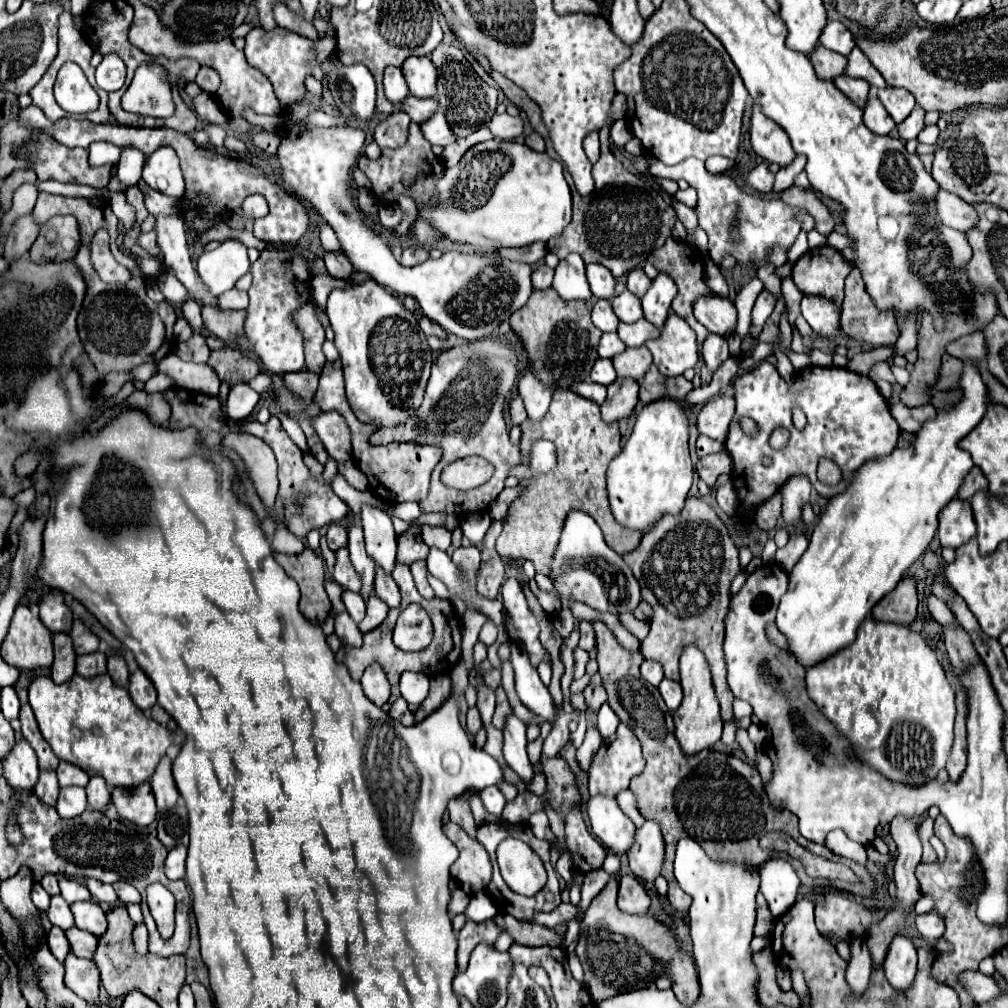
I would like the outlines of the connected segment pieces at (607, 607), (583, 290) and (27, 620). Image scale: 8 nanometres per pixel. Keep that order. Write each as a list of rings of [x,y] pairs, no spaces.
[[[578,509],[568,511],[568,517],[564,519],[548,577],[556,583],[556,593],[560,595],[562,605],[568,605],[568,601],[580,601],[596,611],[624,613],[634,611],[640,603],[640,585],[636,577],[624,559],[606,545],[598,523],[588,513]]]
[[[570,253],[566,259],[558,263],[552,287],[564,301],[574,301],[574,299],[588,301],[592,297],[592,291],[586,281],[584,261],[578,253]]]
[[[18,605],[10,631],[2,643],[2,657],[18,669],[50,667],[54,661],[52,635],[26,605]]]

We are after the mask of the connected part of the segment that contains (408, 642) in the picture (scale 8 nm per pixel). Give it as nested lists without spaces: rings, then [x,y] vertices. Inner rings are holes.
[[[409,605],[394,627],[394,645],[402,651],[422,651],[433,638],[433,625],[420,605]]]

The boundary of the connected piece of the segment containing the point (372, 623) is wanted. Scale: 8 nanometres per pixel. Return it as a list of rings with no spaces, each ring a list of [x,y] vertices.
[[[372,595],[368,601],[366,601],[368,609],[366,609],[366,617],[364,621],[358,625],[362,633],[368,633],[372,629],[376,629],[378,625],[384,623],[386,615],[388,615],[388,605],[384,605],[384,601],[380,601],[376,595]]]

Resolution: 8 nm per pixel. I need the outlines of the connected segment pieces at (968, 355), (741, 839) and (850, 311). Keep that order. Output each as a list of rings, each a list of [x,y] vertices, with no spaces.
[[[976,331],[972,335],[966,335],[966,337],[960,337],[958,341],[950,343],[946,347],[946,353],[966,361],[966,359],[972,359],[972,361],[982,361],[986,359],[986,341],[984,341],[984,333]]]
[[[600,621],[594,623],[594,631],[596,631],[600,677],[608,691],[608,705],[620,717],[620,721],[634,731],[634,735],[642,743],[646,769],[642,775],[632,779],[630,791],[636,795],[636,807],[642,813],[642,817],[656,821],[664,835],[666,861],[662,867],[662,875],[666,877],[668,887],[670,887],[668,901],[676,911],[686,913],[692,903],[692,899],[688,897],[688,893],[680,889],[672,873],[676,843],[682,837],[692,837],[694,841],[698,841],[700,847],[706,849],[708,857],[716,861],[742,863],[742,865],[758,869],[770,859],[770,853],[758,847],[758,839],[770,831],[784,831],[790,837],[794,837],[798,845],[810,849],[810,853],[816,853],[830,861],[842,861],[844,865],[852,867],[862,877],[862,883],[866,885],[866,895],[862,897],[874,899],[876,883],[868,869],[856,865],[850,859],[842,859],[834,855],[832,851],[828,851],[826,845],[814,845],[808,839],[804,839],[798,831],[798,821],[794,813],[788,813],[788,811],[776,813],[776,809],[768,801],[768,795],[764,793],[764,785],[756,767],[738,759],[738,769],[732,769],[730,765],[732,757],[714,749],[706,749],[694,757],[686,757],[680,751],[680,745],[674,737],[672,715],[668,707],[664,705],[660,691],[648,681],[642,681],[642,675],[640,675],[640,665],[644,661],[642,653],[636,651],[634,655],[626,651],[618,643],[618,639],[612,635],[612,631]]]
[[[854,269],[844,287],[844,305],[840,313],[840,329],[856,341],[870,343],[872,347],[892,347],[898,339],[898,323],[894,313],[878,311],[868,297],[860,271]]]

